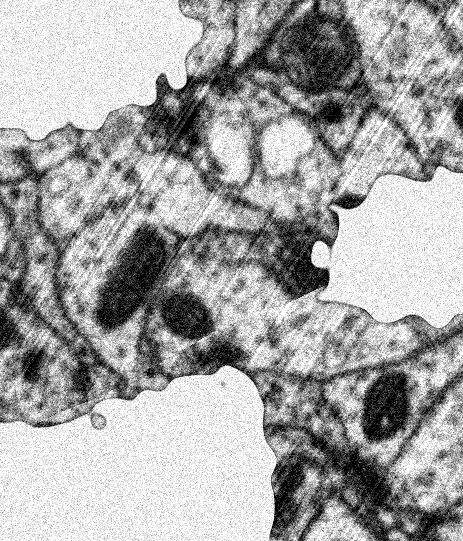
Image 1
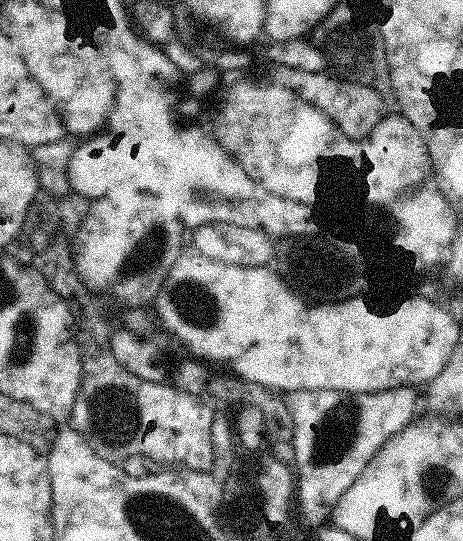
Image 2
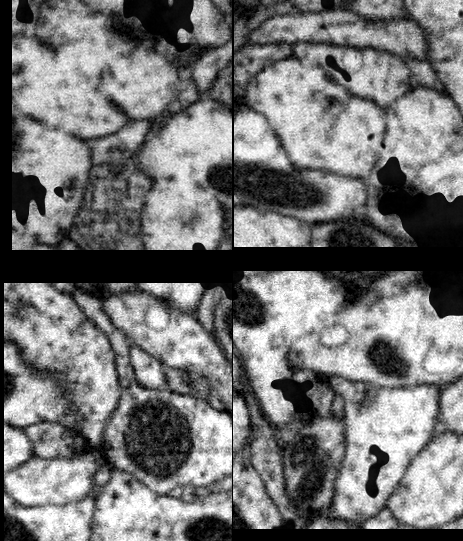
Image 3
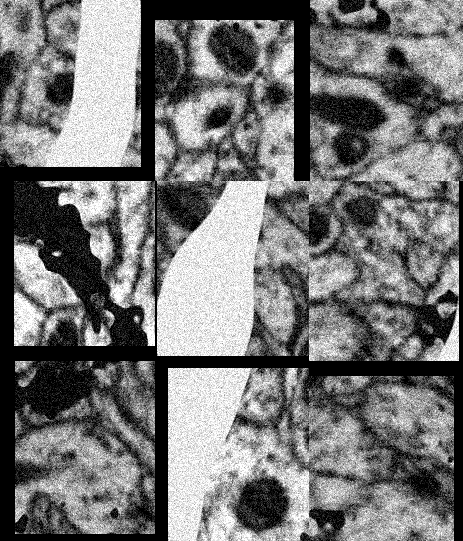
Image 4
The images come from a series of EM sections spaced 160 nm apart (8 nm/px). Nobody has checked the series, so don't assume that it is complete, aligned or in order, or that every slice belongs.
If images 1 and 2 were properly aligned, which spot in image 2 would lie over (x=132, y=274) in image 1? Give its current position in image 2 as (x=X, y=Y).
(x=140, y=252)

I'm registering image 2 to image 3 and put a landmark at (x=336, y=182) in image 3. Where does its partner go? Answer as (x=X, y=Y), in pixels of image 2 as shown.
(x=300, y=203)

